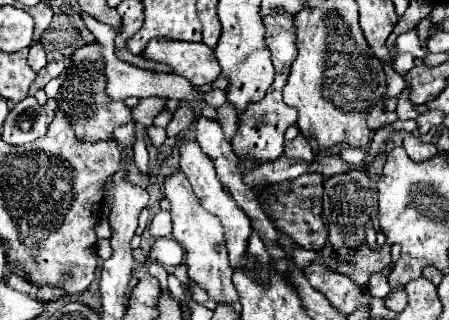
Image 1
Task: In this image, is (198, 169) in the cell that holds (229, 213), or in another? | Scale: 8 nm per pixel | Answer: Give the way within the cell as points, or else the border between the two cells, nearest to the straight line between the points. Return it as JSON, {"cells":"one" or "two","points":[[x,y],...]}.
{"cells":"one","points":[[214,189]]}

